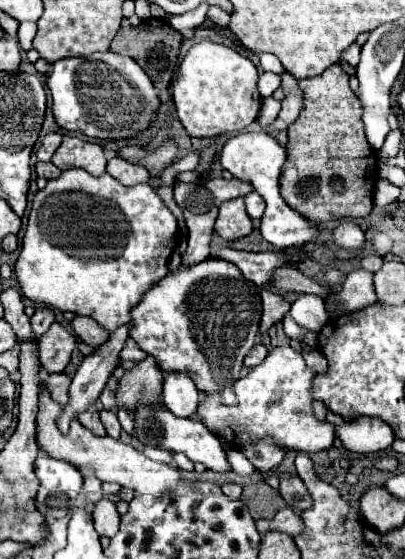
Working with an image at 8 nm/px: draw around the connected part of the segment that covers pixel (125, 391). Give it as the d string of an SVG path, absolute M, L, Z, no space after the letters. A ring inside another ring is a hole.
M147 356L147 360L141 360L121 378L115 410L117 406L125 406L129 412L133 412L139 400L161 400L161 386L163 374L157 368L157 362Z

